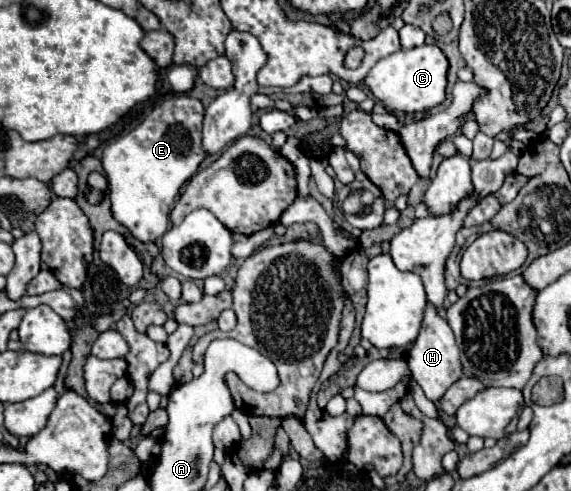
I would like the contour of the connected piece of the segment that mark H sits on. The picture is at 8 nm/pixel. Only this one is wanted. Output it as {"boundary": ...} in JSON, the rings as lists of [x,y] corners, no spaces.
{"boundary":[[[427,305],[419,337],[415,339],[415,343],[413,343],[411,351],[409,351],[407,363],[409,363],[413,379],[425,391],[425,397],[435,401],[435,403],[463,375],[463,367],[461,367],[461,361],[459,361],[459,347],[455,343],[455,335],[451,333],[451,327],[447,325],[447,321],[443,317],[439,317],[439,313],[437,313],[437,309],[433,305]]]}

